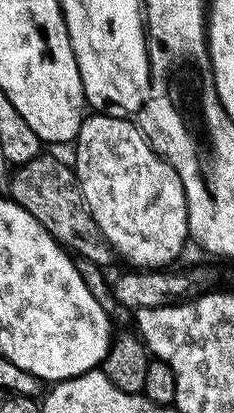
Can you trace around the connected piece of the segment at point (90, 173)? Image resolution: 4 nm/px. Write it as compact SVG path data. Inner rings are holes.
M93 112L85 116L74 148L76 182L80 184L90 215L100 229L100 236L106 238L113 250L119 256L121 253L132 264L129 266L137 270L160 271L171 266L168 264L183 251L184 244L190 241L186 191L182 187L182 179L178 179L178 171L174 171L168 161L158 156L152 148L152 142L132 122L107 113Z

